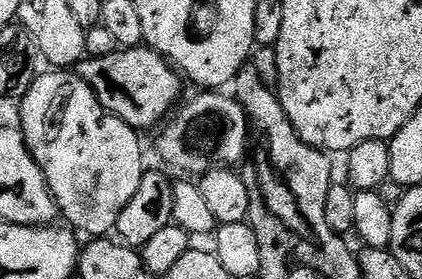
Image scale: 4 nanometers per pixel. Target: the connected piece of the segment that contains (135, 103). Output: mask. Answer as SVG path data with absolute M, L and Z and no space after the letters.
M149 47L119 48L112 55L86 57L78 62L76 72L80 80L92 87L96 99L106 108L106 112L128 123L135 131L150 129L154 124L157 126L165 122L183 96L184 81L179 70Z

